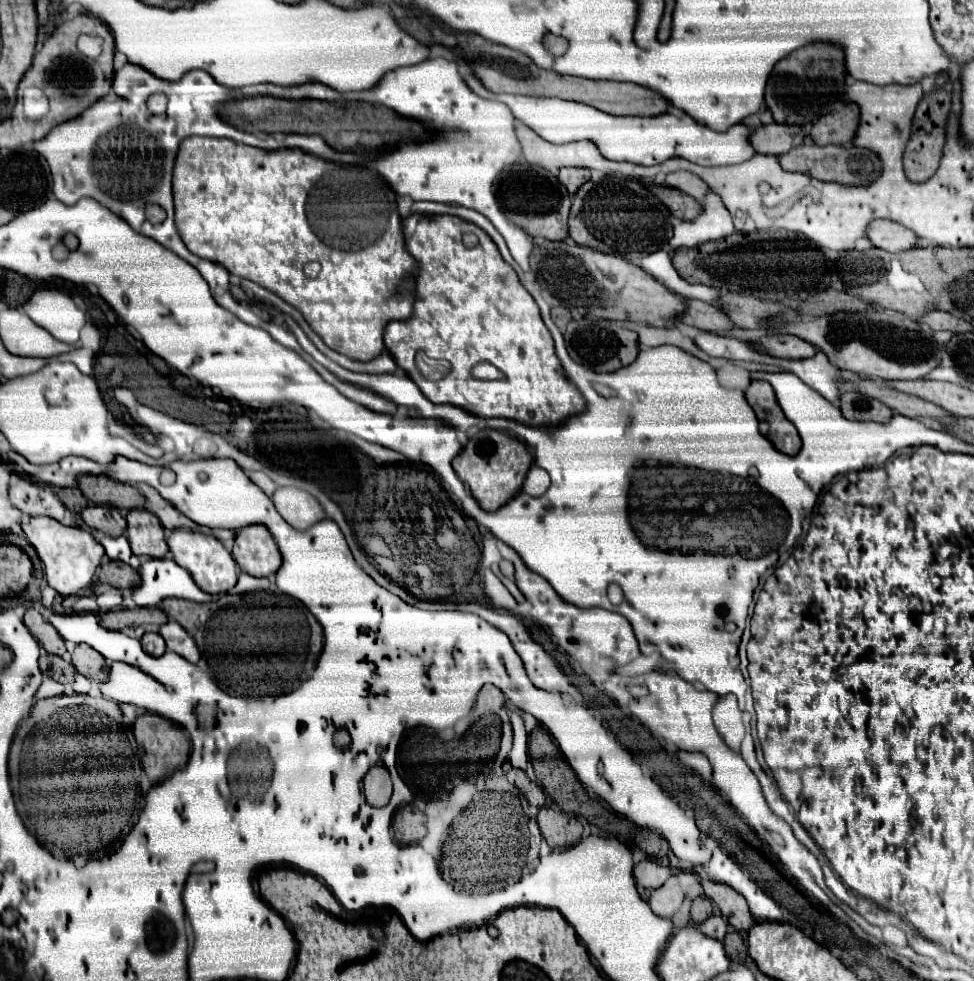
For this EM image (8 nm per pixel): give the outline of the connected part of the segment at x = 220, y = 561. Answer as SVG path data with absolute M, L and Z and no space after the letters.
M176 528L168 536L168 546L170 546L172 558L192 574L194 582L204 592L224 594L224 592L230 592L236 586L236 562L234 562L232 554L222 546L222 542L216 540L214 536L206 536L206 534L200 534L200 532Z

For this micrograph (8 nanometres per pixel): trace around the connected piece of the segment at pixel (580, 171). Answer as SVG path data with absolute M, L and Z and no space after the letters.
M560 168L558 180L566 186L568 194L574 194L584 182L590 180L590 170L588 168Z

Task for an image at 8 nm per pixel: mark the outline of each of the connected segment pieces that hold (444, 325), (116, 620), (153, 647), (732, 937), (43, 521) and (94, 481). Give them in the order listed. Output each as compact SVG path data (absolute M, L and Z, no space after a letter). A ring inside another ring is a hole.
M410 214L402 222L406 250L418 262L412 284L416 288L414 312L400 322L388 322L384 328L384 344L396 364L424 390L424 396L438 404L464 406L464 410L484 418L512 418L530 426L560 424L564 418L584 410L582 394L564 378L560 360L554 352L554 340L542 322L540 310L534 298L520 284L516 272L502 260L498 246L490 236L472 222L458 216L426 218L424 214ZM418 350L426 350L432 358L446 358L452 362L452 380L430 382L416 370L414 356ZM478 362L492 362L502 370L502 380L476 380L470 370Z
M134 608L134 610L110 610L100 614L100 626L108 630L122 630L126 626L140 626L140 624L164 624L168 622L168 616L158 608Z
M146 632L142 636L142 648L150 654L150 656L162 656L166 652L166 644L164 644L164 638L156 632Z
M730 930L724 938L724 948L726 948L726 954L732 962L744 962L746 956L748 956L748 950L746 950L746 942L742 938L740 932L736 930Z
M48 516L28 518L28 522L22 524L22 530L30 544L36 548L40 560L44 562L46 580L54 590L58 590L60 594L76 594L92 582L94 572L104 556L104 548L94 540L88 530L78 526L64 526Z
M82 474L82 476L78 476L78 488L90 502L116 506L120 510L142 508L146 502L144 496L138 492L138 488L116 482L106 474L100 474L100 476Z

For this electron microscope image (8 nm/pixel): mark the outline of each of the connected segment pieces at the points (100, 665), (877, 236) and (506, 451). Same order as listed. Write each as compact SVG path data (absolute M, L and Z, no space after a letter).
M76 644L72 652L72 664L82 676L90 680L104 682L108 678L108 664L104 656L98 654L94 648L90 648L88 644Z
M872 220L866 228L868 240L886 252L902 252L916 246L916 234L892 220Z
M484 428L470 434L468 444L452 460L452 466L458 478L472 490L472 496L480 502L480 506L486 510L498 510L520 492L526 472L532 466L532 456L524 442L510 438L506 432Z

